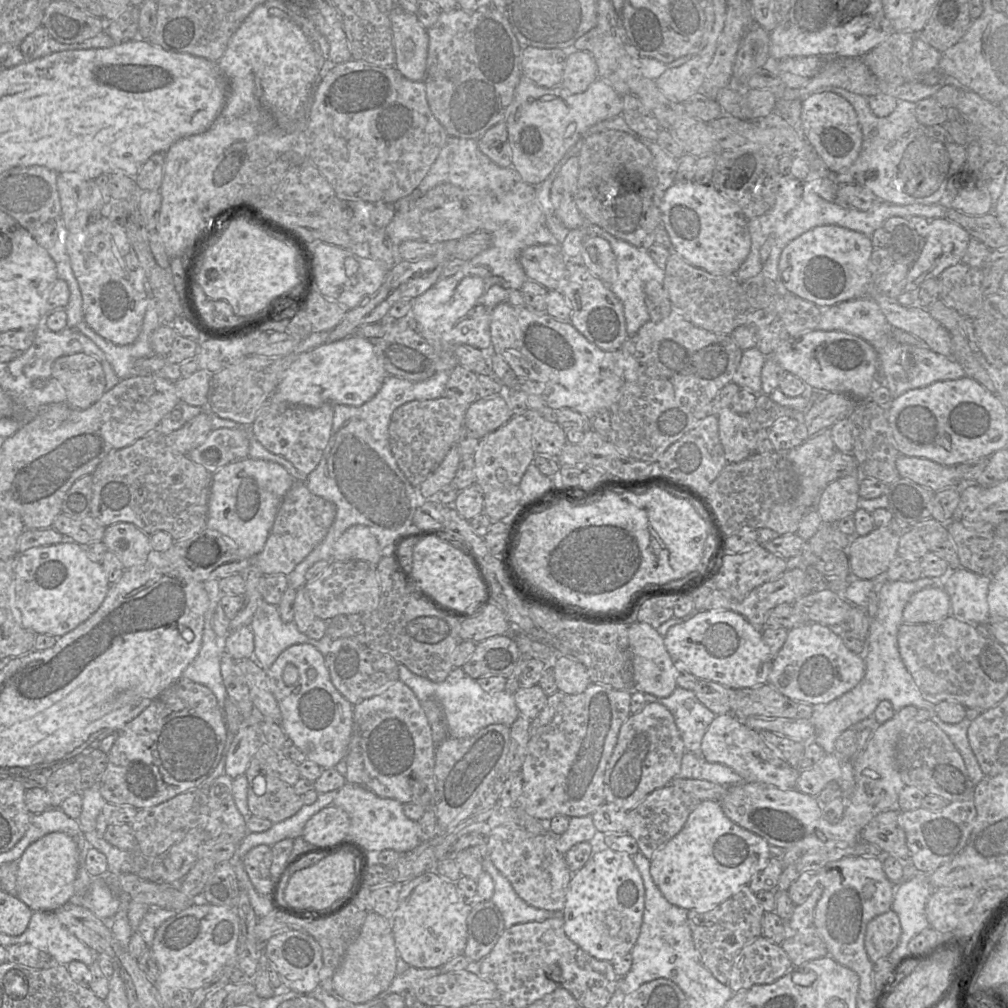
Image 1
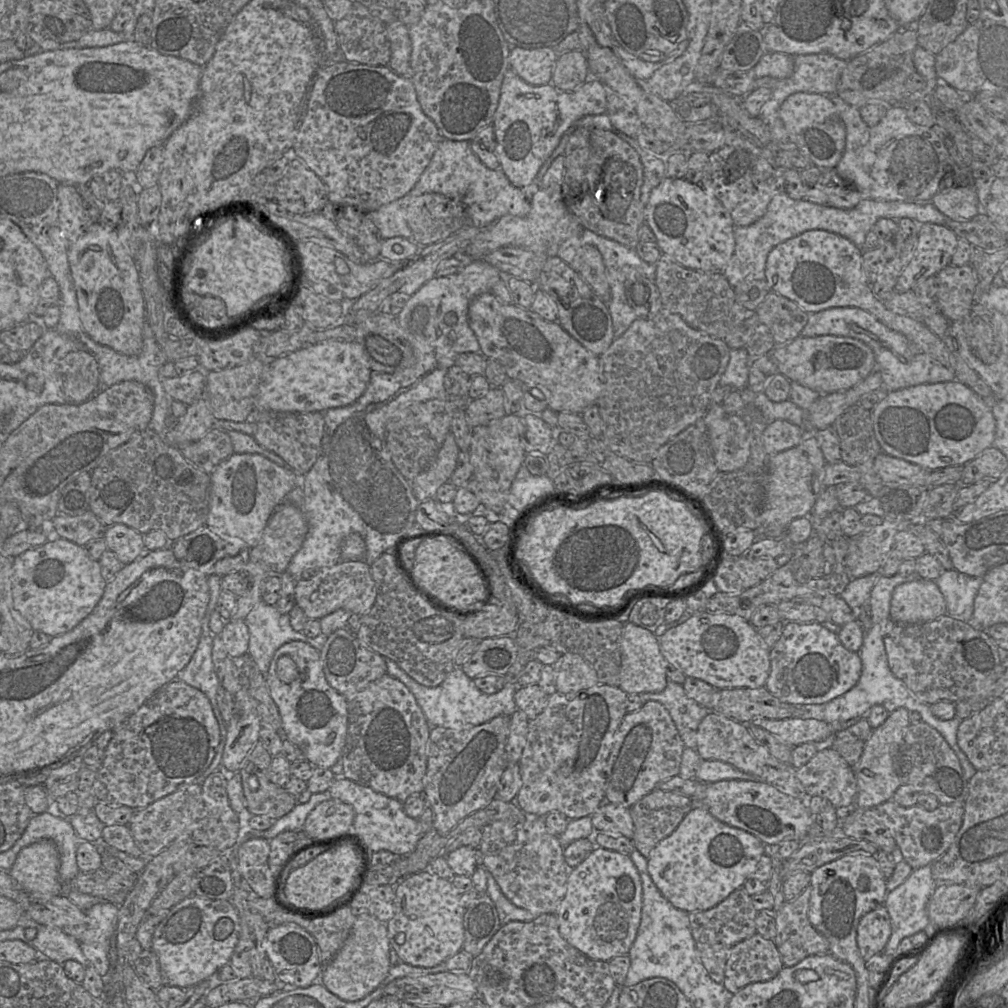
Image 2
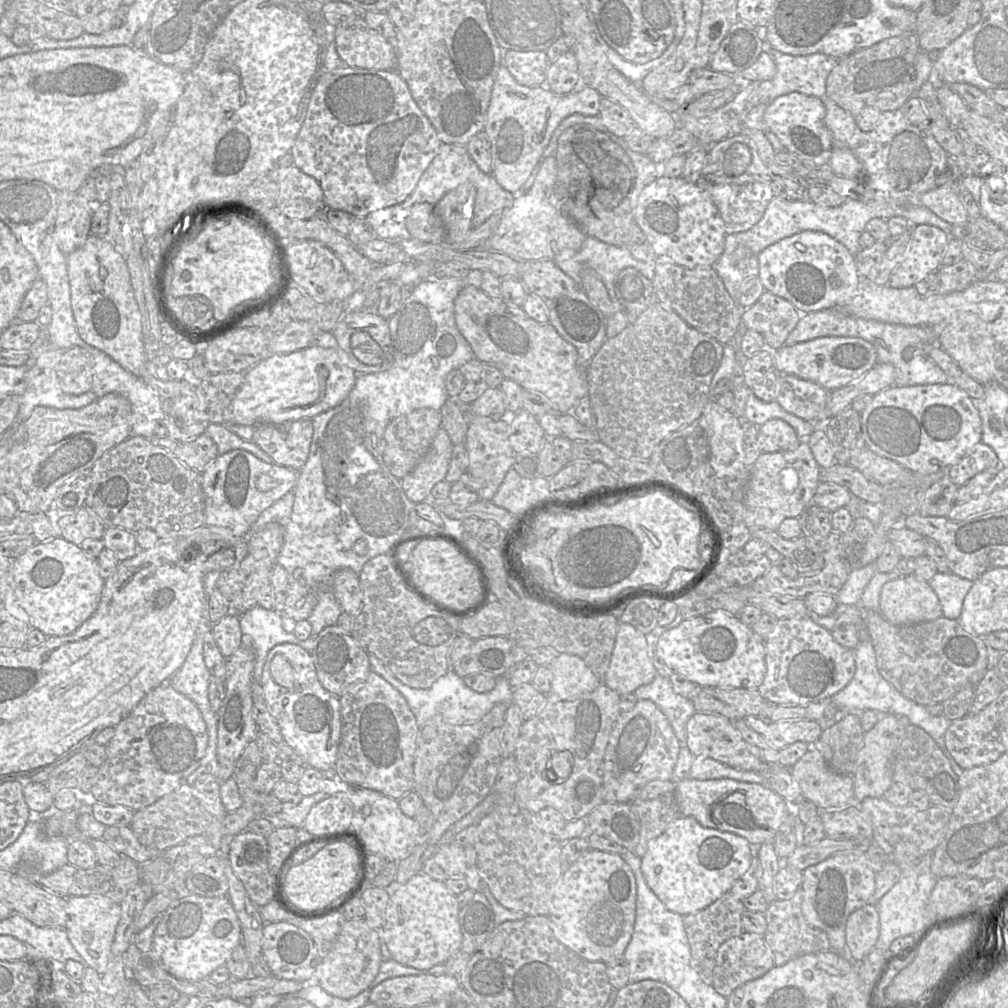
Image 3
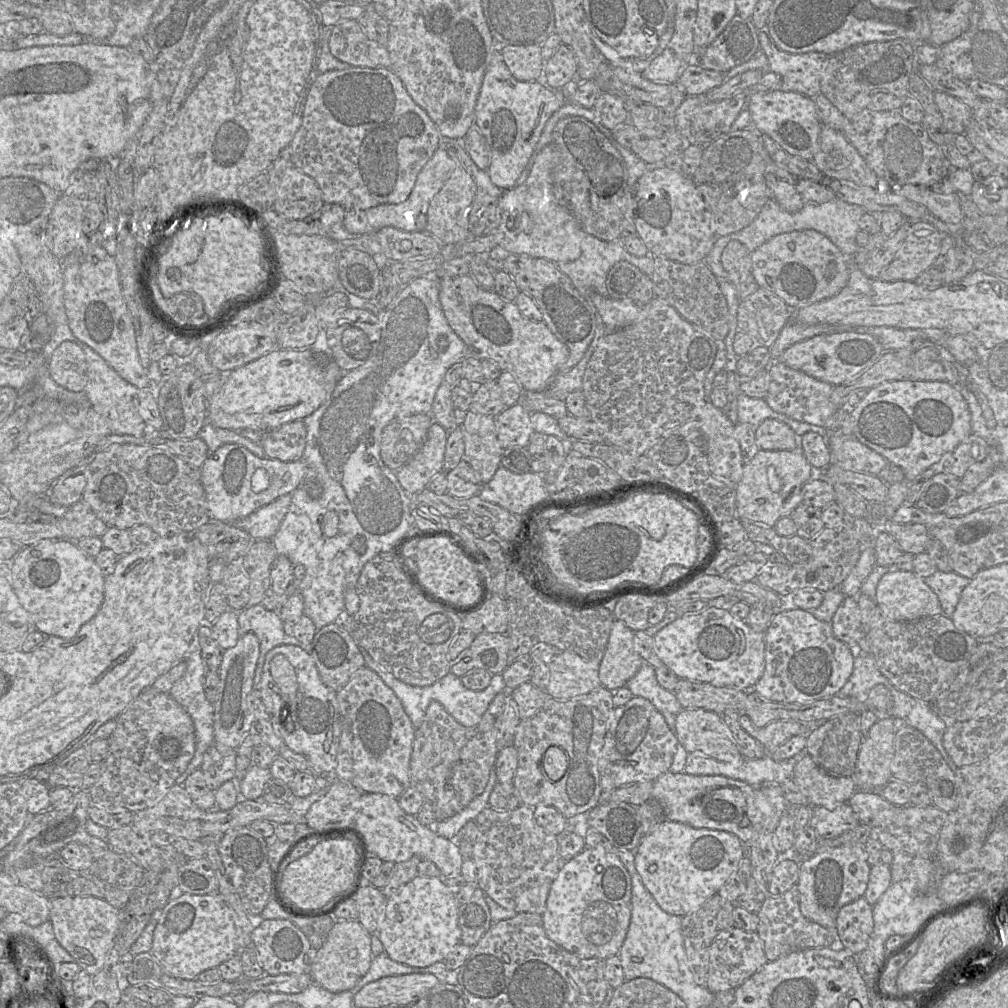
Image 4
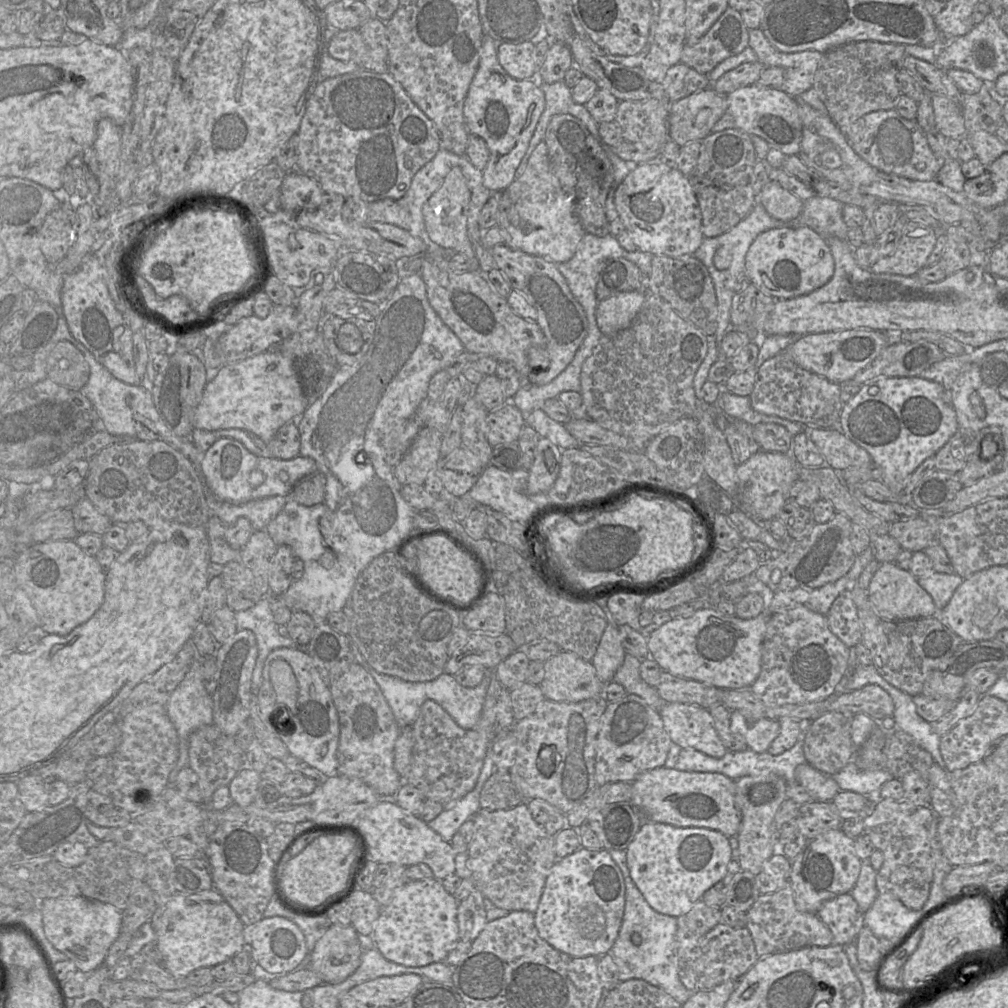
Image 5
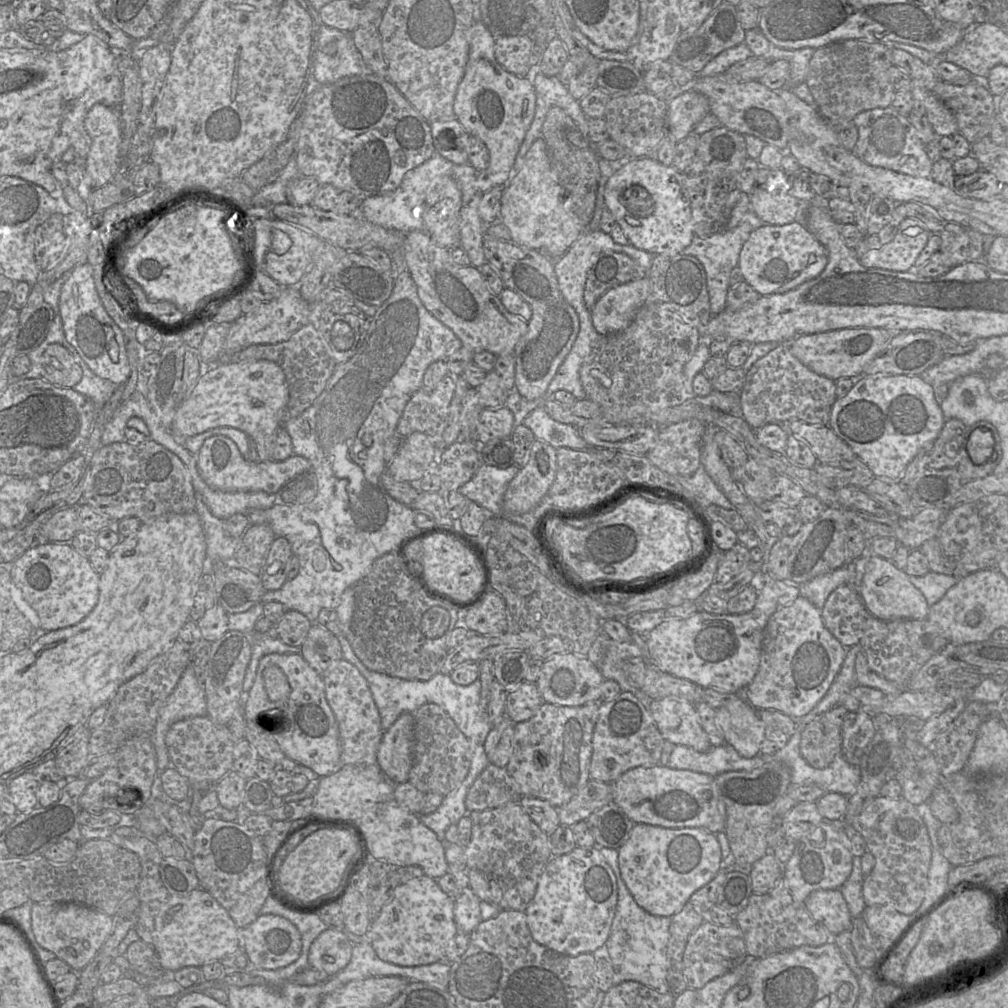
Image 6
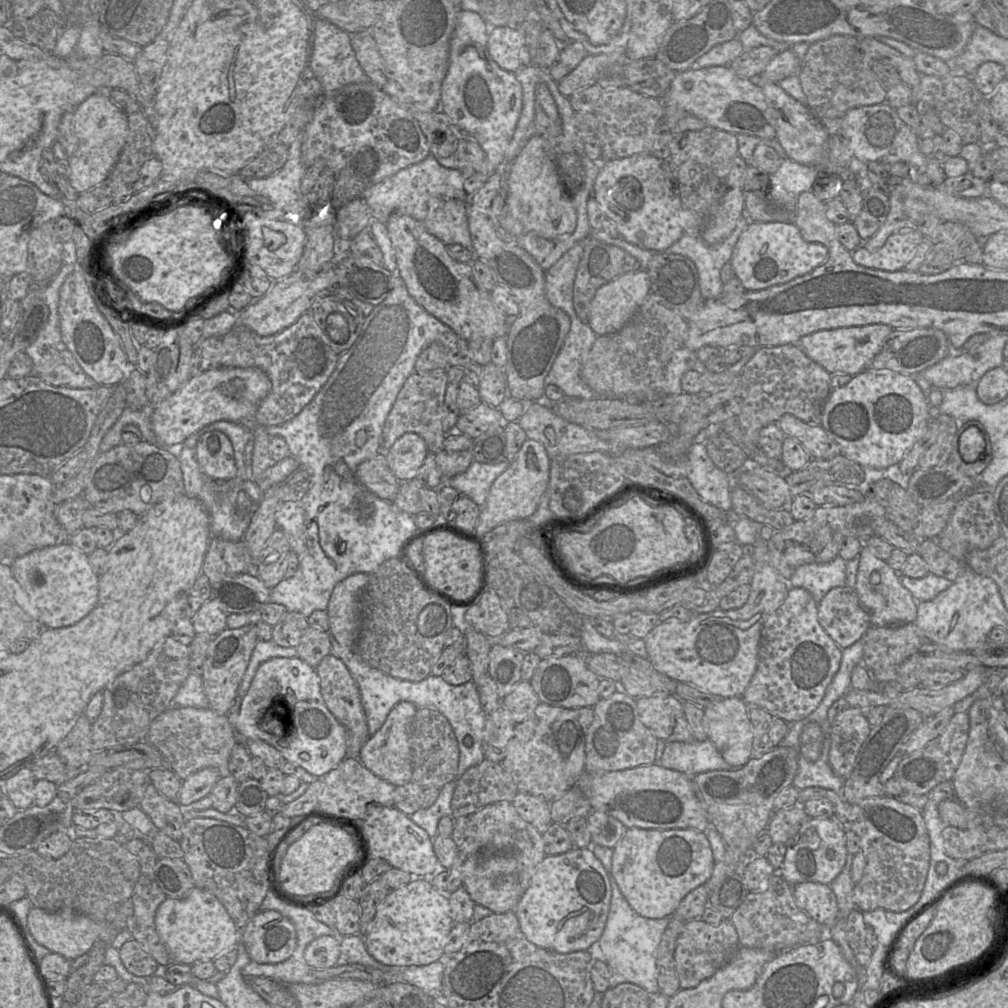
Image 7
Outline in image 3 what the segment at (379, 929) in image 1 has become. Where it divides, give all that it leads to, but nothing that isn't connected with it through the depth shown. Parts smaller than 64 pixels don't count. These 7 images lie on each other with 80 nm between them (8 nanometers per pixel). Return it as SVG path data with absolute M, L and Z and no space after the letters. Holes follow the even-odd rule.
M363 918L346 920L328 954L319 960L313 982L317 983L332 996L341 999L350 999L371 985L379 971L382 961L379 932L370 928Z

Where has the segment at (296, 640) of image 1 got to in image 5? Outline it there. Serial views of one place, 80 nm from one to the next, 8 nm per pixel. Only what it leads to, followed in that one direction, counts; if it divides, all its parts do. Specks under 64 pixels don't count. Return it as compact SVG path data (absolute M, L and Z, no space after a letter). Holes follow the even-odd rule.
M261 598L255 605L246 610L235 612L237 631L251 630L257 642L258 655L251 679L251 691L256 693L261 685L262 671L265 659L274 649L286 647L308 652L307 645L300 645L290 637L284 637L278 632L274 614L266 598Z

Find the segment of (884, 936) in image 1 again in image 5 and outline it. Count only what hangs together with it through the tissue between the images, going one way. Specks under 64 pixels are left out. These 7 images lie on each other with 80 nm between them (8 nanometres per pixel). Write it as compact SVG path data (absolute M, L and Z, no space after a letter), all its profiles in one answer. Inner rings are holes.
M850 893L825 901L816 915L833 934L833 944L855 942L864 927L864 913Z

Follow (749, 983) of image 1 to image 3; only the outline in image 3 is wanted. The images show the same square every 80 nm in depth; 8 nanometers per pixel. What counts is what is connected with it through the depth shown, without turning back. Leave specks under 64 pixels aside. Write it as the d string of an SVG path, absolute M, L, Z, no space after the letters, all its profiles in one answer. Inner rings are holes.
M743 931L723 942L717 950L712 987L725 998L739 986L762 977L775 966L773 952L759 934Z

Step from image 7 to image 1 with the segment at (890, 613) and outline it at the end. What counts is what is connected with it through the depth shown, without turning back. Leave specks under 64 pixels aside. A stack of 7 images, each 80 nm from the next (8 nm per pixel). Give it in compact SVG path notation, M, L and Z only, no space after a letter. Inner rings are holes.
M941 586L927 587L912 596L903 611L904 624L938 622L950 614L950 599Z

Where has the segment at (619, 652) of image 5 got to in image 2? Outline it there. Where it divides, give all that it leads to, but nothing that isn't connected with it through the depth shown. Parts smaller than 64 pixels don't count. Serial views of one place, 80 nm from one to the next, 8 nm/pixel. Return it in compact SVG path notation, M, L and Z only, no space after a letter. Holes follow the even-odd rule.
M626 623L621 634L621 670L619 688L627 694L662 692L668 683L666 674L669 663L663 657L658 638L645 628Z

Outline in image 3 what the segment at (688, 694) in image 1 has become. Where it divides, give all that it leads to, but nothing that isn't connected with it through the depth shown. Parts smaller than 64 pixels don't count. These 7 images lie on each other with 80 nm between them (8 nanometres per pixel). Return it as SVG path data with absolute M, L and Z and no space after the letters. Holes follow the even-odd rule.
M658 673L650 684L637 688L634 695L638 700L654 702L669 720L679 743L686 746L686 724L697 712L691 699L676 693L669 679Z

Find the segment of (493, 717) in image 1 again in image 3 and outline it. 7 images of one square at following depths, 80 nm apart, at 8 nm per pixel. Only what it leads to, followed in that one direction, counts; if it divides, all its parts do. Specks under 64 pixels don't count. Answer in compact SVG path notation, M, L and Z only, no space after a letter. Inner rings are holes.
M367 653L371 666L371 671L379 674L396 688L406 699L407 704L413 712L416 723L422 728L425 723L435 715L440 715L442 719L453 725L474 724L480 721L496 704L513 701L513 690L506 677L496 677L495 687L486 693L478 693L470 689L464 679L450 669L444 676L438 678L429 688L413 688L403 684L395 675L383 665L373 653Z

